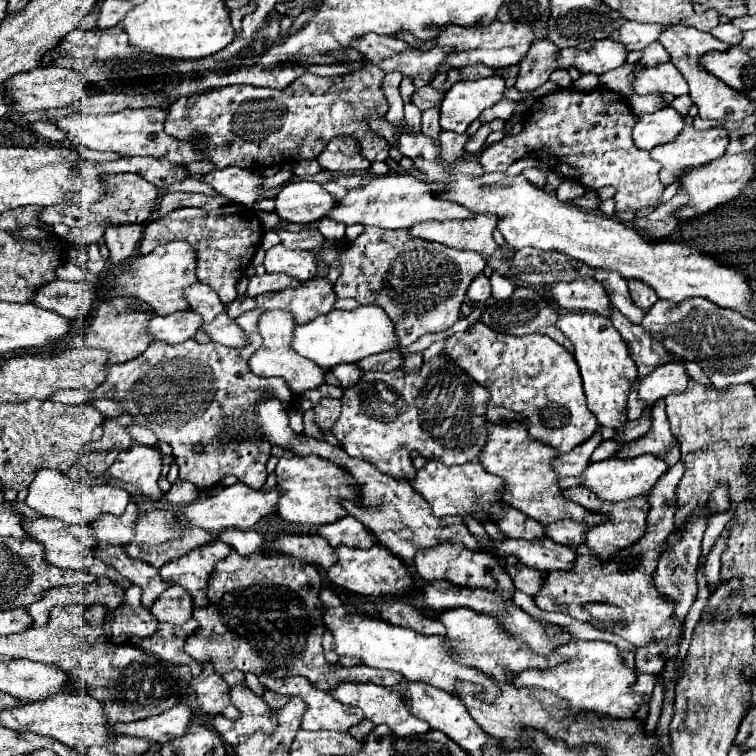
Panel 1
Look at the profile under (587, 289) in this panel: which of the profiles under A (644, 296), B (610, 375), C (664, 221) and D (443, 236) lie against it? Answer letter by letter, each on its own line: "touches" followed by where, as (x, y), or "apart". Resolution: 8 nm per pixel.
A: apart
B: touches (591, 312)
C: apart
D: apart

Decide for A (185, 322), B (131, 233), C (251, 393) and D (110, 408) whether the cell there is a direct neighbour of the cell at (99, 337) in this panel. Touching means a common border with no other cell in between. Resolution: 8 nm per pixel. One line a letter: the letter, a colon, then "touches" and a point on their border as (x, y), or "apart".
A: touches (148, 329)
B: apart
C: touches (133, 358)
D: apart

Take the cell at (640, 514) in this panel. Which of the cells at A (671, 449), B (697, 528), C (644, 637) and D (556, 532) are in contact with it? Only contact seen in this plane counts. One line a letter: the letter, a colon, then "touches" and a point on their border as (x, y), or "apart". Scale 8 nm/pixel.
A: apart
B: apart
C: touches (635, 540)
D: touches (587, 532)

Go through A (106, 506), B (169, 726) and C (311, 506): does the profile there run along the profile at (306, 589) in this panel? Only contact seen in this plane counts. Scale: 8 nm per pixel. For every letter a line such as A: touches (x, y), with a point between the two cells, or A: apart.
A: apart
B: apart
C: apart

